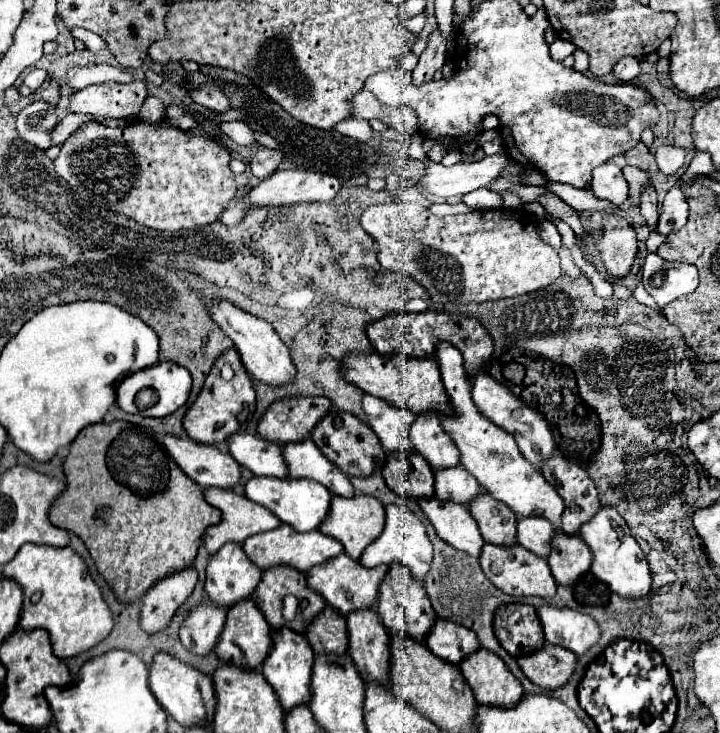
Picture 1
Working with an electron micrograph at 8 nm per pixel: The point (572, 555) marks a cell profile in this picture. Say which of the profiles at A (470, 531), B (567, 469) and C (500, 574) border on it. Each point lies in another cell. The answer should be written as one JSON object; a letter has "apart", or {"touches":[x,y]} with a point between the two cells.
{"A":"apart","B":{"touches":[565,532]},"C":{"touches":[551,571]}}

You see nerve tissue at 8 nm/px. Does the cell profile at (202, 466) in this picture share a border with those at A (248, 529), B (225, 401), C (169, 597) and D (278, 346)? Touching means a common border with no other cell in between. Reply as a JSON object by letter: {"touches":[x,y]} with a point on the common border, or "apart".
{"A":{"touches":[216,487]},"B":{"touches":[203,443]},"C":"apart","D":"apart"}

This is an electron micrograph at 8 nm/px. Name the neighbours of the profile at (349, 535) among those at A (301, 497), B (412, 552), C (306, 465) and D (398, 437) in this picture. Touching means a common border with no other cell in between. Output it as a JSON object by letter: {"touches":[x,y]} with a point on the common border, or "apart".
{"A":{"touches":[327,512]},"B":{"touches":[378,535]},"C":{"touches":[342,495]},"D":"apart"}

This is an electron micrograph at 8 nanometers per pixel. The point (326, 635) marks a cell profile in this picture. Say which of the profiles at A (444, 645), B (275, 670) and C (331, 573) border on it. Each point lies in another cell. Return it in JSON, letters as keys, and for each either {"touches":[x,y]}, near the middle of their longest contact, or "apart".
{"A":"apart","B":{"touches":[309,643]},"C":{"touches":[335,610]}}

